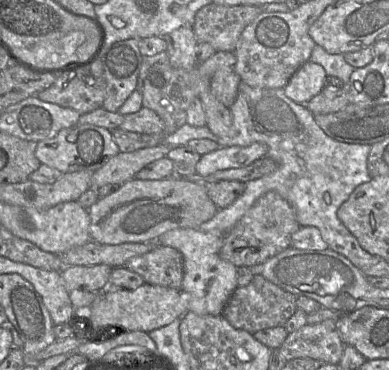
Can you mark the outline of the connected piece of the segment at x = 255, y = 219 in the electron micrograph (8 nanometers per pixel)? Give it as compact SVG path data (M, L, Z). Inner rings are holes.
M268 191L246 211L224 235L219 255L236 267L252 267L288 248L292 235L300 228L294 207L275 191Z

